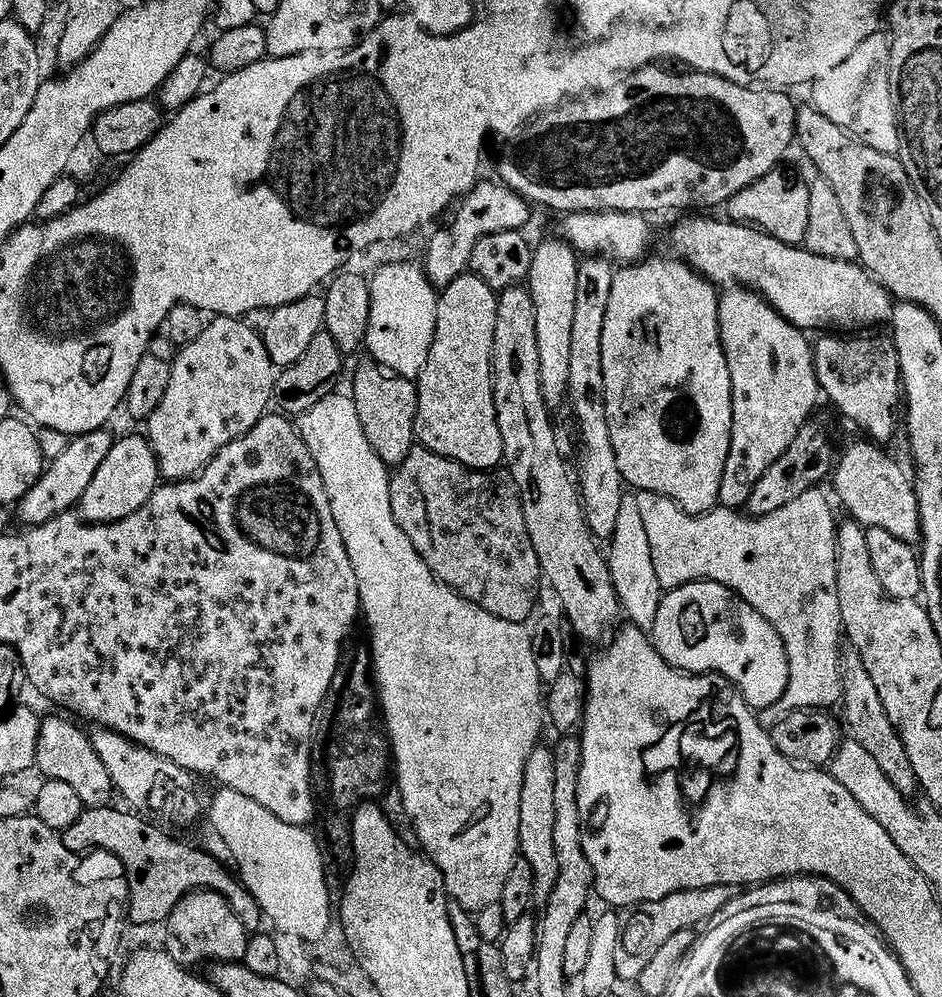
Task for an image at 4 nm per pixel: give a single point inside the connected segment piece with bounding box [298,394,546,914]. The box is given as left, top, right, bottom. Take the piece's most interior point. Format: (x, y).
(460, 695)

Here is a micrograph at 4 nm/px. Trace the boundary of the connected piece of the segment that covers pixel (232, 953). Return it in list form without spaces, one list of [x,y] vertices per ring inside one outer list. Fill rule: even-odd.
[[[191,892],[174,906],[167,923],[167,940],[165,951],[183,967],[192,970],[195,964],[201,966],[209,962],[234,963],[243,961],[250,933],[238,922],[238,914],[230,910],[230,902],[217,892]]]

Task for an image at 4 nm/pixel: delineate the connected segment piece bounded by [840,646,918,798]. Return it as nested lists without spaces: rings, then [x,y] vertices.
[[[851,646],[845,647],[840,654],[841,690],[843,692],[842,707],[844,706],[843,723],[850,731],[851,739],[857,740],[871,755],[882,772],[898,786],[898,790],[909,798],[918,792],[914,766],[910,766],[910,758],[906,754],[906,746],[902,738],[896,733],[896,727],[890,722],[886,714],[886,706],[882,706],[882,698],[866,670],[866,662],[858,654],[858,650]]]

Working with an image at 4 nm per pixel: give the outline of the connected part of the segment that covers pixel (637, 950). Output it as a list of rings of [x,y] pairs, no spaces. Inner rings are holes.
[[[710,886],[702,890],[682,890],[658,902],[637,904],[620,922],[620,936],[614,957],[618,980],[639,981],[642,970],[646,970],[646,962],[658,954],[659,948],[670,937],[678,934],[678,930],[696,930],[700,928],[699,924],[707,925],[718,914],[718,910],[722,910],[722,906],[726,906],[737,895],[737,886]]]

